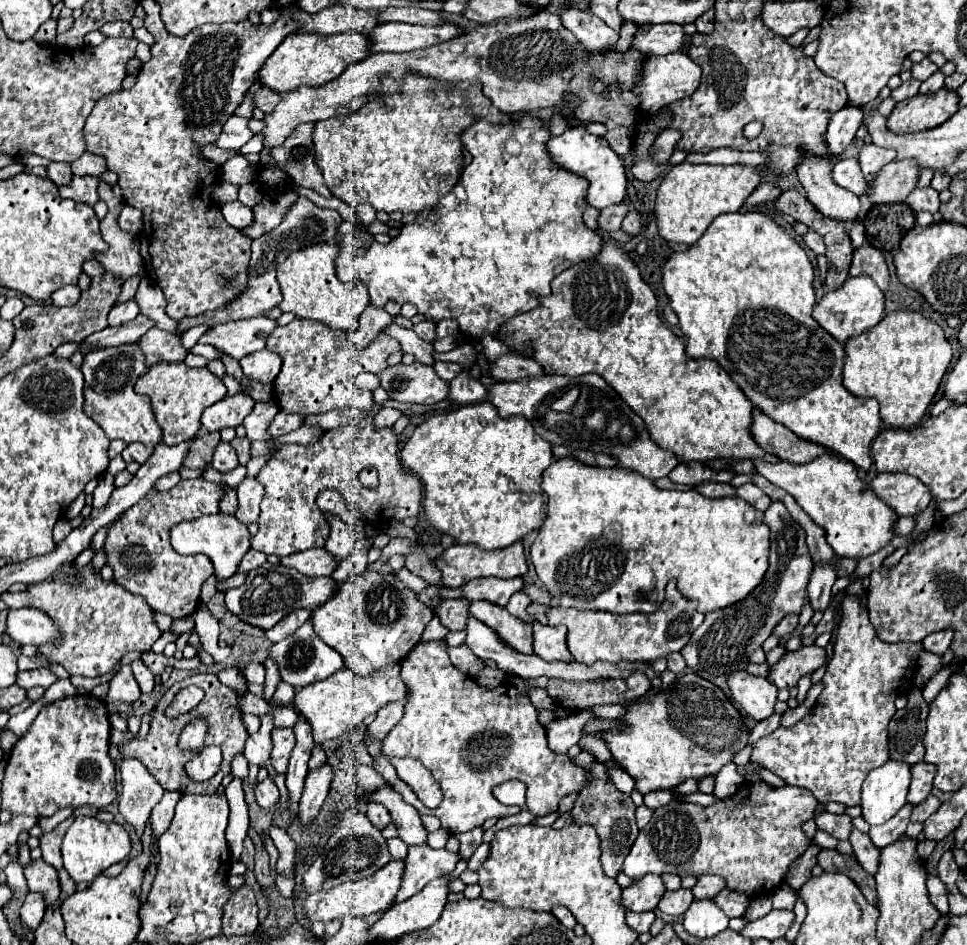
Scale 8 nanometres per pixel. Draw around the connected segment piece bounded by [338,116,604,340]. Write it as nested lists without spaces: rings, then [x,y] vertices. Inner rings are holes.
[[[532,116],[502,126],[492,126],[488,120],[472,124],[460,136],[472,154],[472,162],[462,170],[460,182],[440,198],[430,216],[418,216],[414,224],[406,224],[400,230],[400,236],[388,244],[378,244],[374,240],[364,248],[356,232],[348,234],[346,240],[340,242],[338,278],[342,282],[362,280],[376,306],[384,306],[388,300],[400,304],[412,302],[426,320],[460,320],[462,332],[470,338],[498,338],[500,328],[510,318],[538,308],[540,300],[536,296],[550,294],[550,282],[558,272],[598,256],[604,246],[604,238],[582,220],[582,212],[588,206],[588,182],[582,176],[558,168],[550,160],[546,152],[548,136],[542,122]],[[468,312],[478,312],[478,320],[468,324],[468,318],[462,318]]]

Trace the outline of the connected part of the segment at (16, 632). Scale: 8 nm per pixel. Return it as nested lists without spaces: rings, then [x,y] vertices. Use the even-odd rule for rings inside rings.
[[[36,608],[10,610],[6,624],[8,624],[6,632],[20,646],[56,644],[62,638],[62,632],[58,630],[56,622],[50,616],[46,616],[46,612]]]

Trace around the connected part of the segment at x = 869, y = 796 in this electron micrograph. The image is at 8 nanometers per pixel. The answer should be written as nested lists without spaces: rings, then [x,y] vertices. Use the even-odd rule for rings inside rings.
[[[888,760],[870,770],[862,784],[862,818],[868,824],[884,824],[904,804],[910,786],[910,764]]]

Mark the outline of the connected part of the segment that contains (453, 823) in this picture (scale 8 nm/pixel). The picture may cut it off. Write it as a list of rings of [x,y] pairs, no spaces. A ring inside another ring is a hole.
[[[432,640],[426,644],[416,644],[410,654],[402,662],[400,676],[404,684],[408,686],[408,702],[404,706],[404,716],[390,730],[390,734],[382,740],[382,752],[384,756],[374,760],[374,770],[384,776],[384,780],[398,792],[402,798],[412,804],[420,814],[434,814],[440,818],[442,828],[450,834],[468,832],[476,826],[482,826],[488,818],[504,818],[520,814],[520,806],[502,806],[492,796],[492,784],[502,784],[506,780],[520,780],[526,784],[526,810],[534,816],[548,816],[558,810],[558,802],[572,792],[580,792],[590,784],[590,770],[576,766],[574,760],[568,754],[556,754],[548,748],[548,738],[544,726],[538,722],[536,708],[532,706],[530,698],[520,694],[514,684],[500,684],[496,688],[484,688],[480,686],[472,676],[462,674],[454,668],[454,664],[448,658],[448,646],[444,640]],[[386,756],[398,756],[398,758],[416,758],[420,760],[434,776],[434,780],[442,788],[442,802],[438,808],[430,810],[426,808],[414,790],[398,778],[396,768],[386,760]]]

